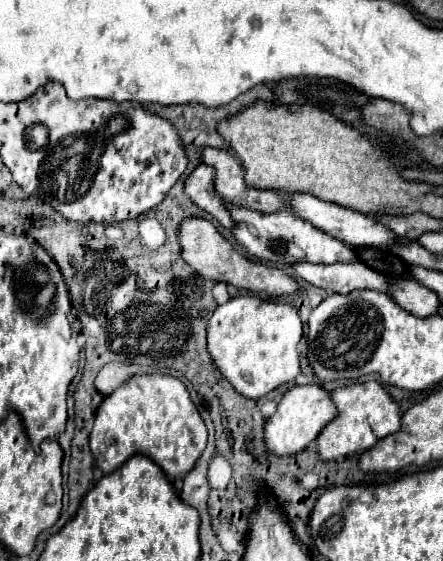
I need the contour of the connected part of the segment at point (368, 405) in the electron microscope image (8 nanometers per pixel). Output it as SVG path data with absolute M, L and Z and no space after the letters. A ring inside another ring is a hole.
M375 380L363 384L347 384L339 386L331 392L331 398L337 406L337 416L319 432L317 436L317 452L323 460L337 460L347 456L357 456L363 450L369 450L377 440L393 434L401 426L401 410L391 400L389 392Z

